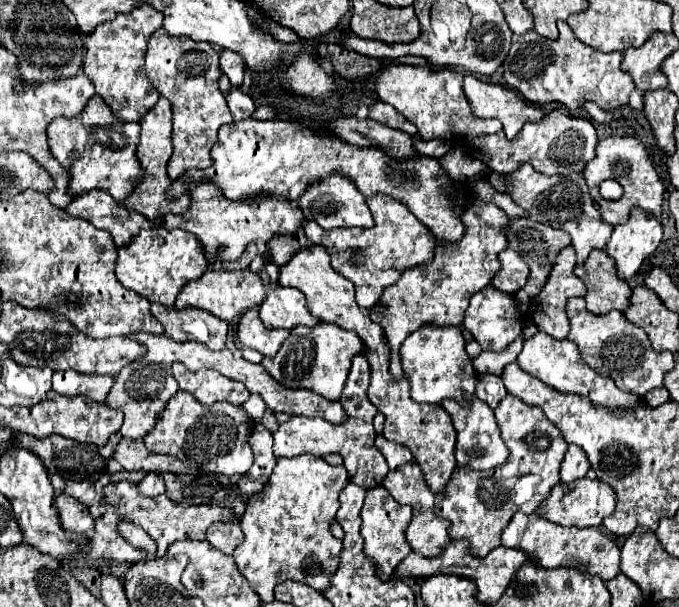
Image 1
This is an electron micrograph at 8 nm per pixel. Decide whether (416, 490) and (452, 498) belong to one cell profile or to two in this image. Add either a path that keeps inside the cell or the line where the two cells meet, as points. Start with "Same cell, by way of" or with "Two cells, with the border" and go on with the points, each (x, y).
Two cells, with the border (437, 497), (434, 510), (440, 518), (450, 521), (450, 529), (448, 532), (450, 540)

